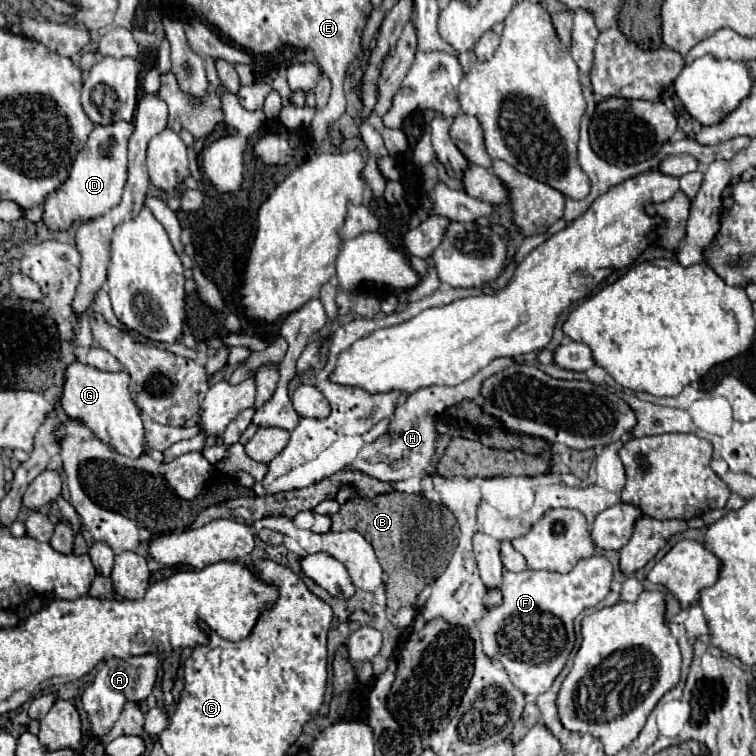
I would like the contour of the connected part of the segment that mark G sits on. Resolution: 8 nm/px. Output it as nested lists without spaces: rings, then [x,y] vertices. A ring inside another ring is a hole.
[[[74,360],[72,364],[68,364],[64,374],[60,406],[68,416],[80,418],[102,442],[114,446],[118,454],[136,460],[144,452],[142,418],[140,410],[132,400],[128,384],[130,384],[130,374],[126,370],[104,372]]]

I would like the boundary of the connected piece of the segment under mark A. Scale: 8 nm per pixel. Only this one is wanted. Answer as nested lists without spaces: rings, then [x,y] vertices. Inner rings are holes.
[[[144,654],[144,656],[130,656],[128,660],[120,660],[120,658],[110,658],[102,664],[102,668],[98,670],[94,682],[90,688],[84,690],[82,694],[82,704],[84,710],[88,712],[90,724],[92,724],[92,732],[96,736],[104,736],[112,730],[114,722],[118,720],[122,706],[126,702],[140,702],[144,698],[150,696],[152,686],[156,682],[156,668],[158,668],[158,658],[154,654]]]

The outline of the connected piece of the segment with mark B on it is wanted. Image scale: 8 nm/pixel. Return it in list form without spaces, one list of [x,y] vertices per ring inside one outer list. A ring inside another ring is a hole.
[[[404,492],[382,494],[382,498],[374,498],[370,502],[362,502],[362,498],[350,498],[340,506],[337,514],[331,516],[331,521],[332,531],[356,530],[372,544],[388,576],[386,602],[392,610],[412,604],[434,580],[434,576],[440,576],[446,570],[460,534],[456,518],[444,504]]]

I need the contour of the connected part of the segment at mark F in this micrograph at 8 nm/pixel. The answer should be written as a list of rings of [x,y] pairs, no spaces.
[[[604,556],[582,558],[568,574],[548,570],[504,570],[500,584],[502,604],[486,608],[486,614],[478,620],[484,654],[490,660],[502,662],[512,684],[522,694],[530,698],[544,694],[574,648],[574,618],[582,610],[594,608],[602,602],[610,592],[610,584],[612,564]]]

